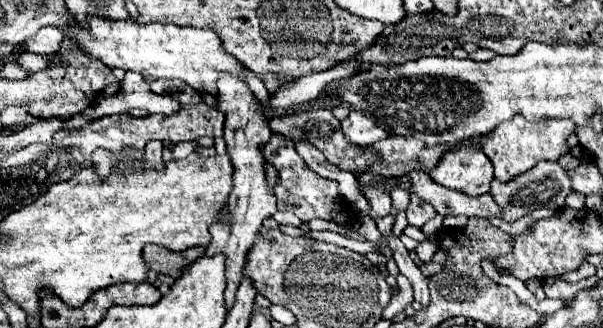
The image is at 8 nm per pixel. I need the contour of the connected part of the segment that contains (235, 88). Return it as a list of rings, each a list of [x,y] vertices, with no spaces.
[[[220,74],[218,80],[218,106],[220,110],[226,114],[226,122],[224,122],[224,140],[228,144],[228,156],[232,160],[234,166],[234,188],[232,194],[228,198],[228,212],[230,218],[234,222],[230,224],[212,224],[212,242],[208,244],[208,248],[204,250],[206,256],[216,256],[216,254],[224,254],[226,256],[226,306],[228,310],[234,304],[234,296],[236,290],[240,286],[240,278],[242,278],[242,268],[246,262],[246,252],[250,250],[250,246],[254,244],[258,230],[262,228],[262,220],[272,216],[276,212],[276,196],[274,192],[268,188],[266,184],[266,170],[264,170],[264,154],[262,154],[262,146],[268,144],[270,138],[270,128],[268,128],[268,120],[266,116],[258,110],[258,100],[252,94],[252,90],[248,88],[246,82],[234,78],[232,74]]]

